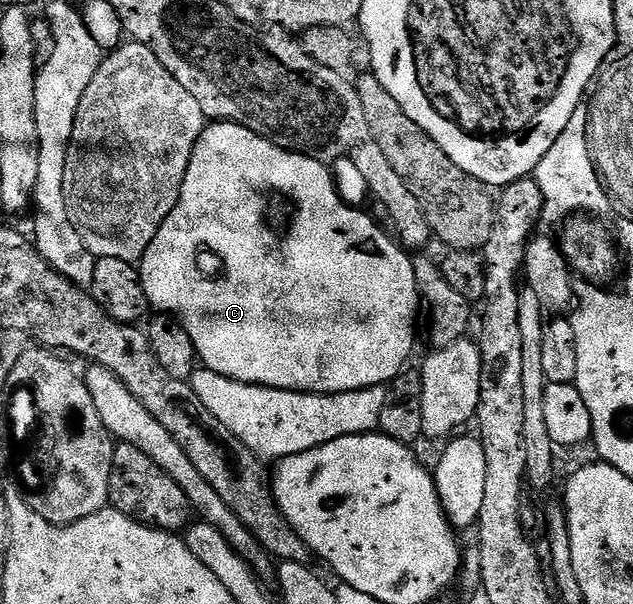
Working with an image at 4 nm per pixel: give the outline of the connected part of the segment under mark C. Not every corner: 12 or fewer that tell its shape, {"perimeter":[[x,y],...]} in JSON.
{"perimeter":[[196,141],[140,260],[205,370],[389,384],[414,259],[327,164]]}

